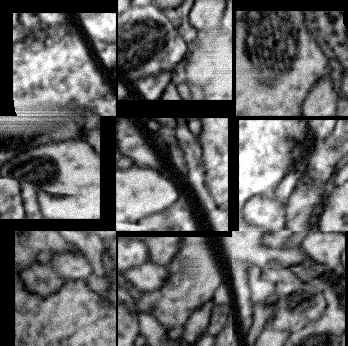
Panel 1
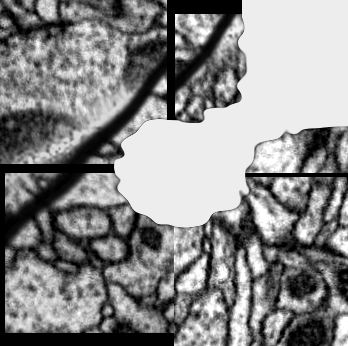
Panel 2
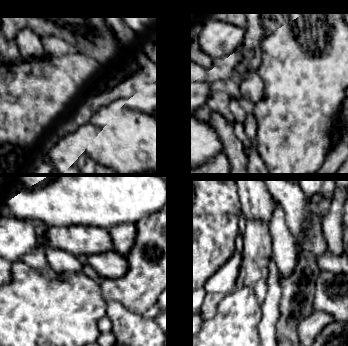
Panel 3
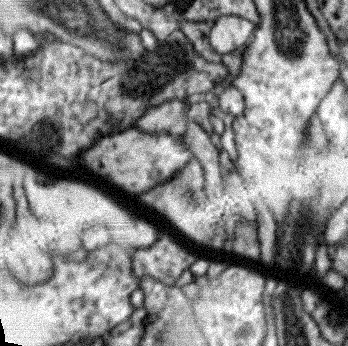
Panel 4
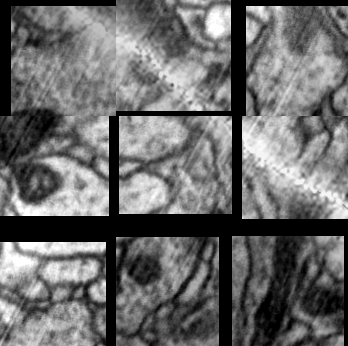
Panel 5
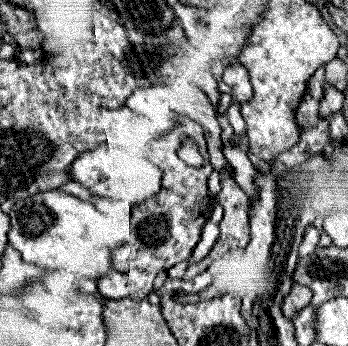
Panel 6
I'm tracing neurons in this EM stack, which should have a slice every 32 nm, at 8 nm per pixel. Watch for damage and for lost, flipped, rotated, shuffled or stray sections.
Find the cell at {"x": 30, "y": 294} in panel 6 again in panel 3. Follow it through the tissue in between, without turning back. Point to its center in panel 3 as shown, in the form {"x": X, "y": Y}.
{"x": 37, "y": 261}

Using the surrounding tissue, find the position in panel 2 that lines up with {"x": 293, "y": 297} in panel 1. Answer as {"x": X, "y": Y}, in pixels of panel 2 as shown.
{"x": 291, "y": 280}

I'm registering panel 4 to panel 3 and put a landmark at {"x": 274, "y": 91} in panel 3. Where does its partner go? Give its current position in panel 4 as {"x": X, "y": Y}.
{"x": 251, "y": 101}

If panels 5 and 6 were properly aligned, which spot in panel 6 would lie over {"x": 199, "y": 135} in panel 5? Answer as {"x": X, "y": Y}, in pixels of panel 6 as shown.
{"x": 190, "y": 122}

